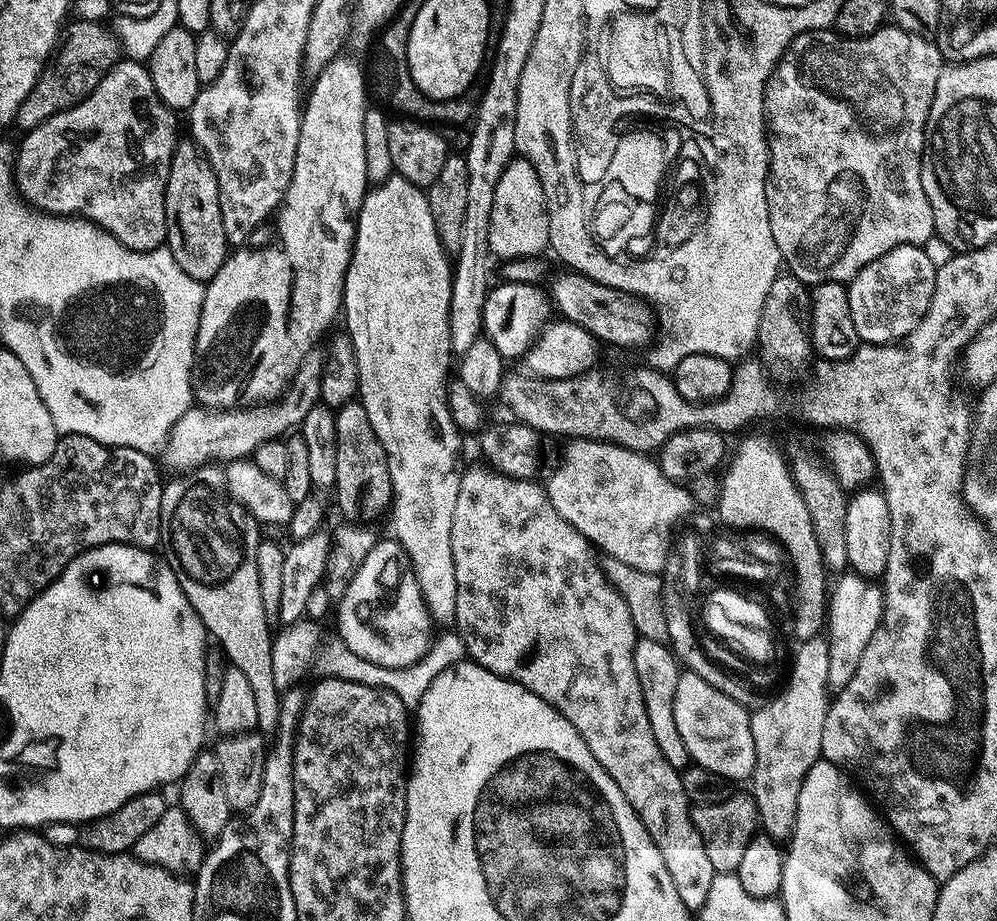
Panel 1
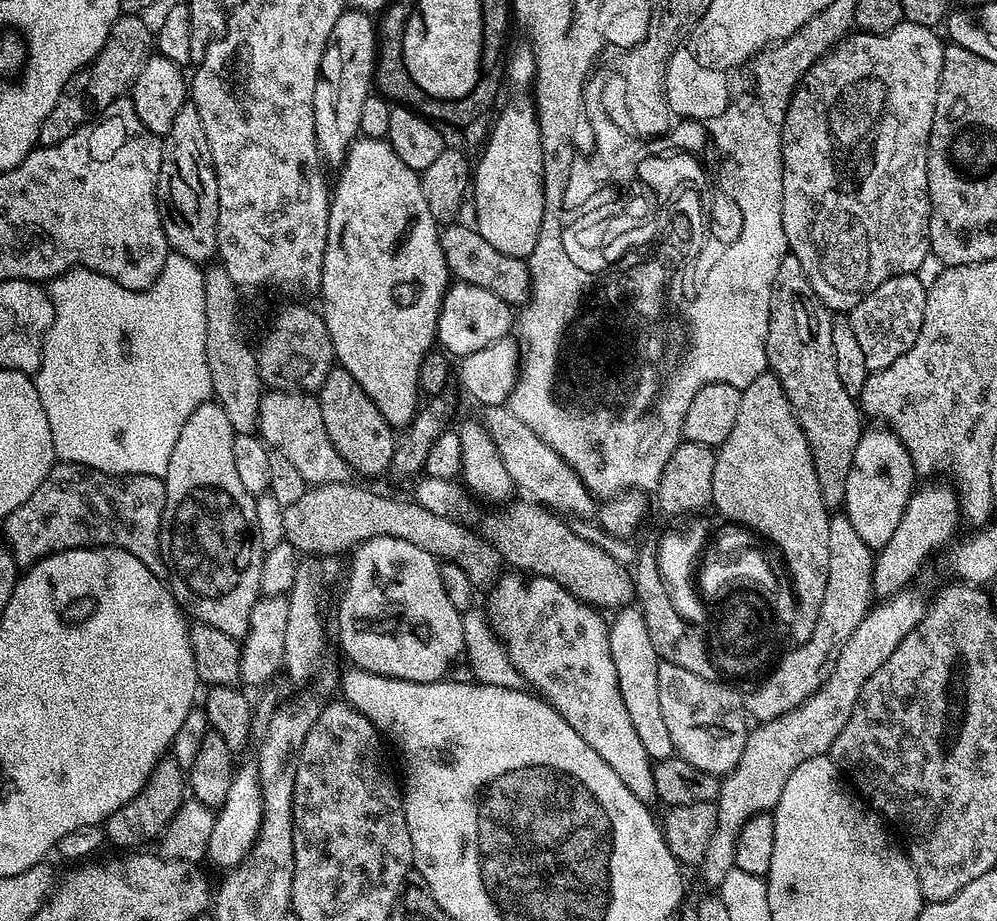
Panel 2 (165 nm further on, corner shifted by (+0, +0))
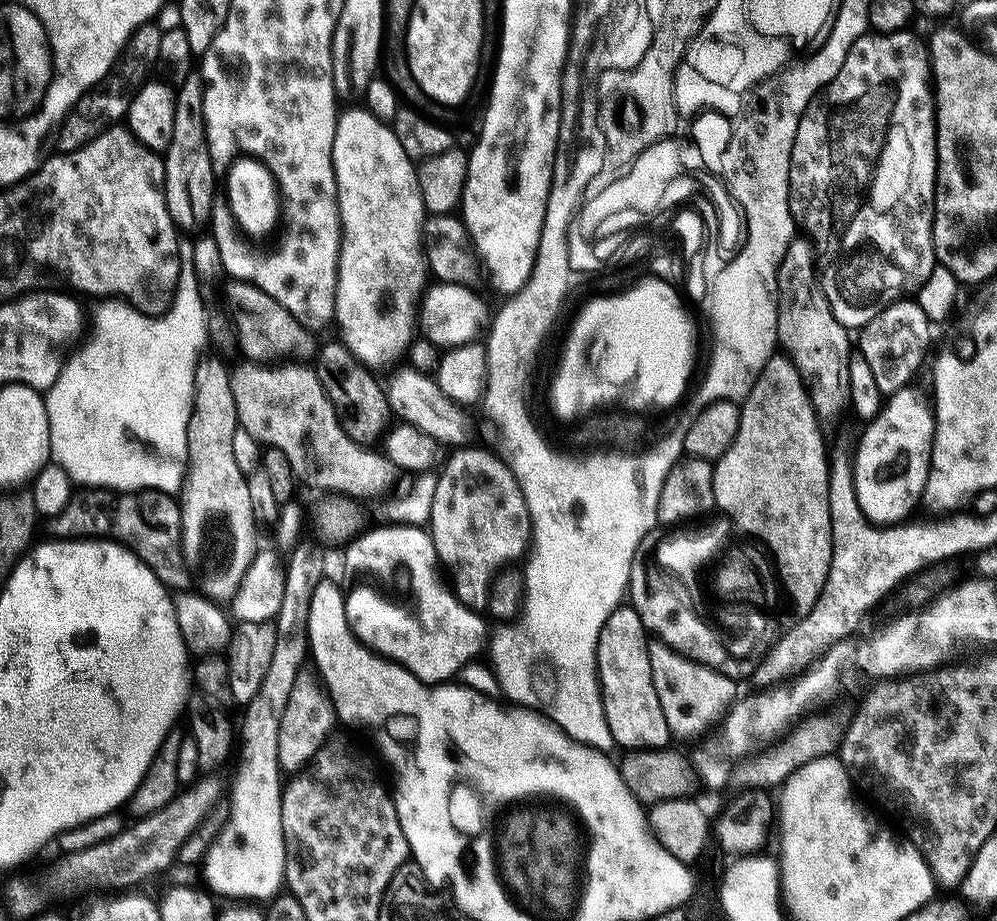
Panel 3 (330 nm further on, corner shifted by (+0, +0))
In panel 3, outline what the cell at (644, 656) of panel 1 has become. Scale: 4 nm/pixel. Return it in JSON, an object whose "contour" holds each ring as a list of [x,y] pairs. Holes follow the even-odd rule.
{"contour":[[[631,606],[615,608],[610,618],[606,618],[598,638],[596,674],[600,677],[600,700],[604,703],[613,741],[624,750],[666,748],[670,744],[666,714],[662,714],[662,702],[658,702],[658,690],[654,690],[654,678],[650,674],[649,643],[642,618]]]}

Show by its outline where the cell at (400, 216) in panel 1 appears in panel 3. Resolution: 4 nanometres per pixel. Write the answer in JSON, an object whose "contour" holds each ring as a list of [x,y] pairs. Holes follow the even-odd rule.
{"contour":[[[367,107],[348,108],[339,113],[336,118],[334,130],[334,150],[332,161],[334,162],[334,174],[336,175],[336,193],[338,194],[338,210],[340,211],[340,261],[338,262],[338,278],[336,279],[336,315],[335,327],[340,327],[339,339],[349,350],[364,364],[373,370],[380,370],[383,364],[394,358],[403,357],[407,353],[408,346],[414,339],[414,315],[420,293],[426,287],[426,265],[422,253],[422,231],[426,219],[426,209],[420,197],[420,187],[416,181],[416,168],[412,157],[402,150],[402,142],[398,142],[396,133],[385,121],[379,120]]]}

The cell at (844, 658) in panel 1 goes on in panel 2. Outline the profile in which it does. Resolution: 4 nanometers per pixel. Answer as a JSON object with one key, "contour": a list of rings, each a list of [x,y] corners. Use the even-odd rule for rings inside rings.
{"contour":[[[924,482],[913,491],[908,499],[906,510],[902,514],[902,522],[894,530],[890,542],[882,546],[872,562],[872,594],[876,598],[887,598],[894,593],[907,589],[908,580],[916,576],[916,571],[924,564],[924,559],[935,548],[947,545],[956,532],[956,523],[961,523],[960,502],[955,487],[940,482]],[[949,539],[949,540],[948,540]],[[948,540],[948,541],[947,541]]]}

